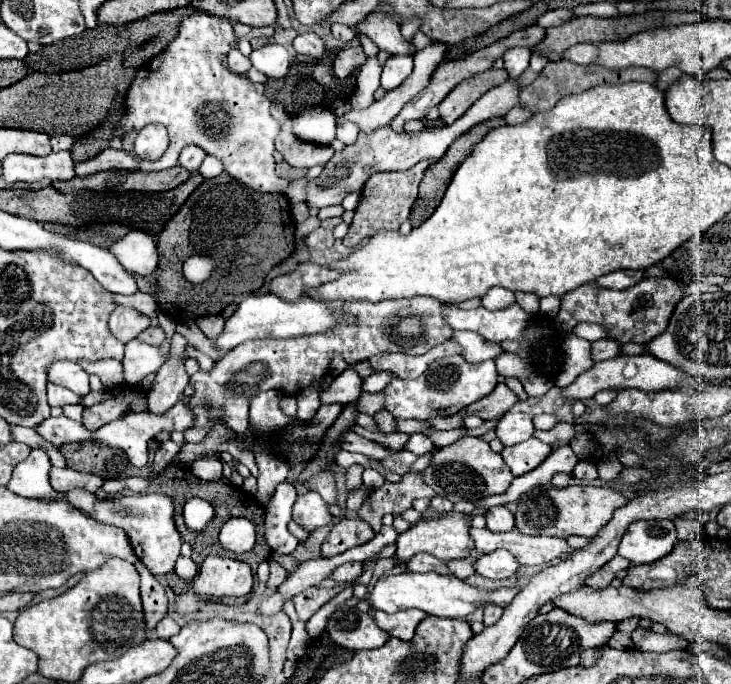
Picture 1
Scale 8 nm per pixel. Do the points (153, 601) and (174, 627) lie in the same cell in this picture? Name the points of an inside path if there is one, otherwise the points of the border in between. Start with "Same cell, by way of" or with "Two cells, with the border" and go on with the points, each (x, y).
Two cells, with the border (152, 633), (153, 629), (156, 627), (156, 624), (158, 624), (158, 622), (160, 622), (160, 620), (162, 620), (162, 618), (165, 618), (167, 615)

